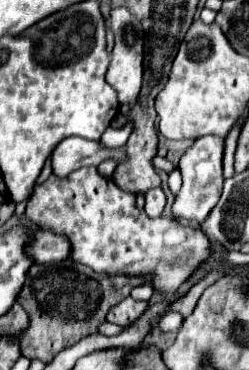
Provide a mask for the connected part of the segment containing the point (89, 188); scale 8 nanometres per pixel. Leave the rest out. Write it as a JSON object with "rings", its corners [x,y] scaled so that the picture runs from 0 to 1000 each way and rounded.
{"rings":[[[317,454],[261,481],[205,470],[165,503],[149,503],[133,535],[108,546],[100,584],[173,622],[269,638],[285,654],[277,697],[293,708],[341,714],[422,746],[614,746],[614,778],[671,805],[711,800],[719,773],[855,686],[839,643],[799,616],[727,611],[711,595],[663,584],[598,589],[550,562],[534,519],[486,514],[446,481],[414,481],[390,454]]]}

